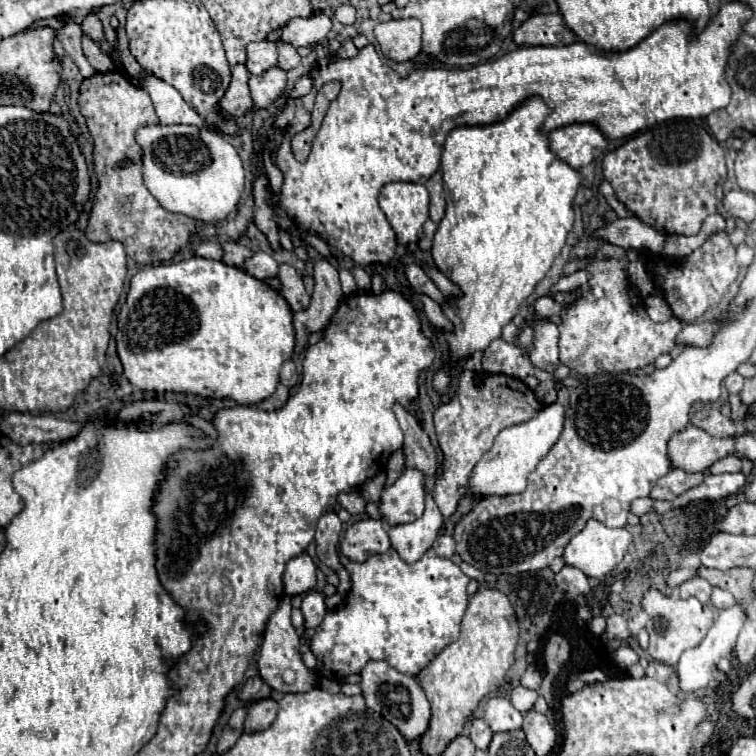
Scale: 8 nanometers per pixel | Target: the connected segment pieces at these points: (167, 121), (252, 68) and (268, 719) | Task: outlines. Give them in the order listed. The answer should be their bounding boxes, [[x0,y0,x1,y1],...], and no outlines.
[[141,75,205,127],[247,41,277,75],[243,699,277,733]]

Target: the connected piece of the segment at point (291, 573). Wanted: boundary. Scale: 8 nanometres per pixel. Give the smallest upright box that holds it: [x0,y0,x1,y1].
[283,553,315,595]

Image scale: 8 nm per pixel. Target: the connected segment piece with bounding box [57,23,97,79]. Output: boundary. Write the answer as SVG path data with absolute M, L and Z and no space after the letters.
M65 23L63 27L57 29L57 37L63 41L63 47L67 51L67 55L77 63L77 67L81 69L81 75L85 79L93 77L97 71L89 65L89 61L85 59L83 51L81 51L81 27L77 23Z

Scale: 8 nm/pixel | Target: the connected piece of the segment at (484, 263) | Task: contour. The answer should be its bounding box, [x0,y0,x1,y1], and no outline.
[433,95,583,359]

